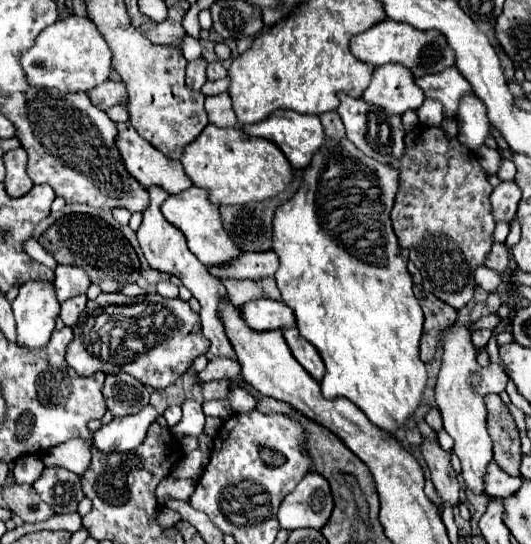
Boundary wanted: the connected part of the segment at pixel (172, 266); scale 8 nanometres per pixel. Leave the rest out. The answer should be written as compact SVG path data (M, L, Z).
M154 186L154 188L148 188L148 194L150 194L150 206L144 210L144 220L142 220L142 226L140 230L136 232L138 234L138 242L140 242L140 248L144 252L144 258L148 262L150 268L154 270L160 270L160 272L168 272L168 274L174 274L182 280L182 284L194 294L194 298L200 302L202 310L200 310L200 316L202 316L202 334L210 340L210 348L208 352L204 354L208 360L216 358L216 356L224 356L224 358L230 358L230 360L236 360L234 356L234 348L224 332L224 326L222 326L222 320L218 316L218 302L220 298L226 298L226 290L224 286L220 284L218 278L210 276L208 268L190 252L188 244L186 244L186 238L182 236L182 232L178 232L178 228L174 228L160 212L160 206L162 202L166 200L166 196L170 196L166 190Z

